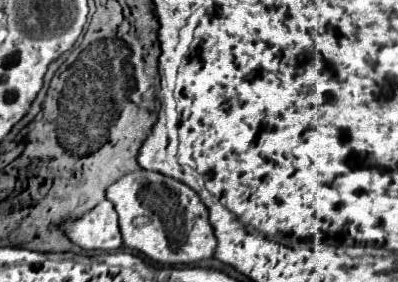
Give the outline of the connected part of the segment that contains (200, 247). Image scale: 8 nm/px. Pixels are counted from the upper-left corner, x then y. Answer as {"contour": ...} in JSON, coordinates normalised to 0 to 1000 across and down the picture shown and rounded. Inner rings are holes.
{"contour":[[[357,596],[286,645],[271,667],[266,702],[302,766],[302,823],[312,830],[317,879],[347,887],[407,943],[462,943],[538,908],[548,851],[523,780],[523,738],[472,652]],[[352,766],[372,766],[377,780],[362,801],[337,809],[337,780]]]}

